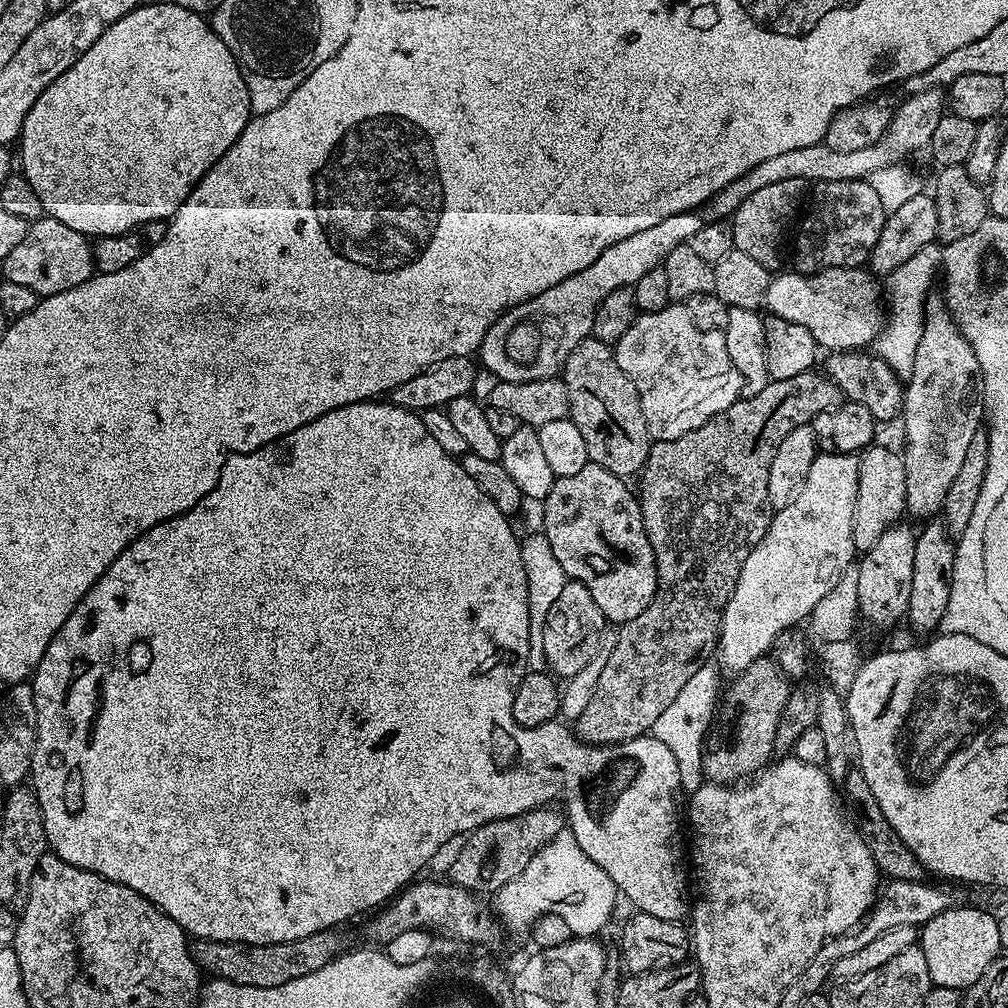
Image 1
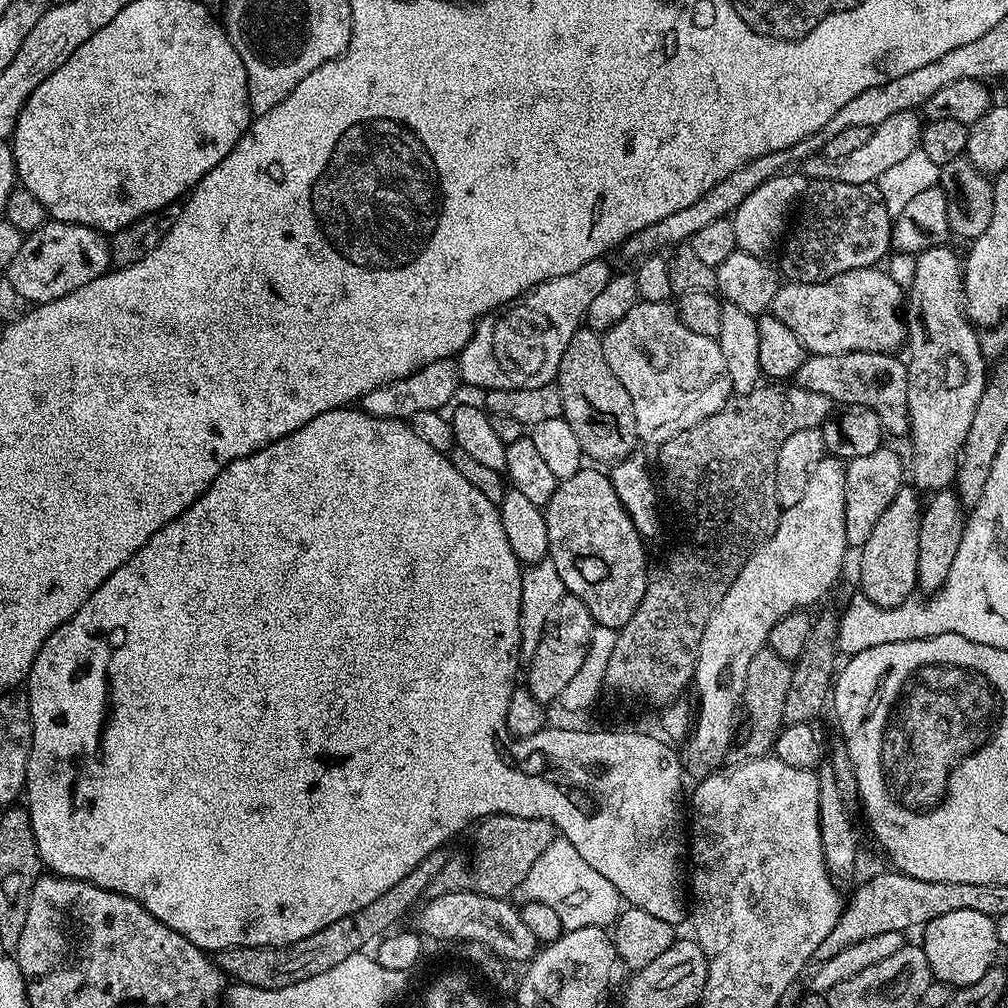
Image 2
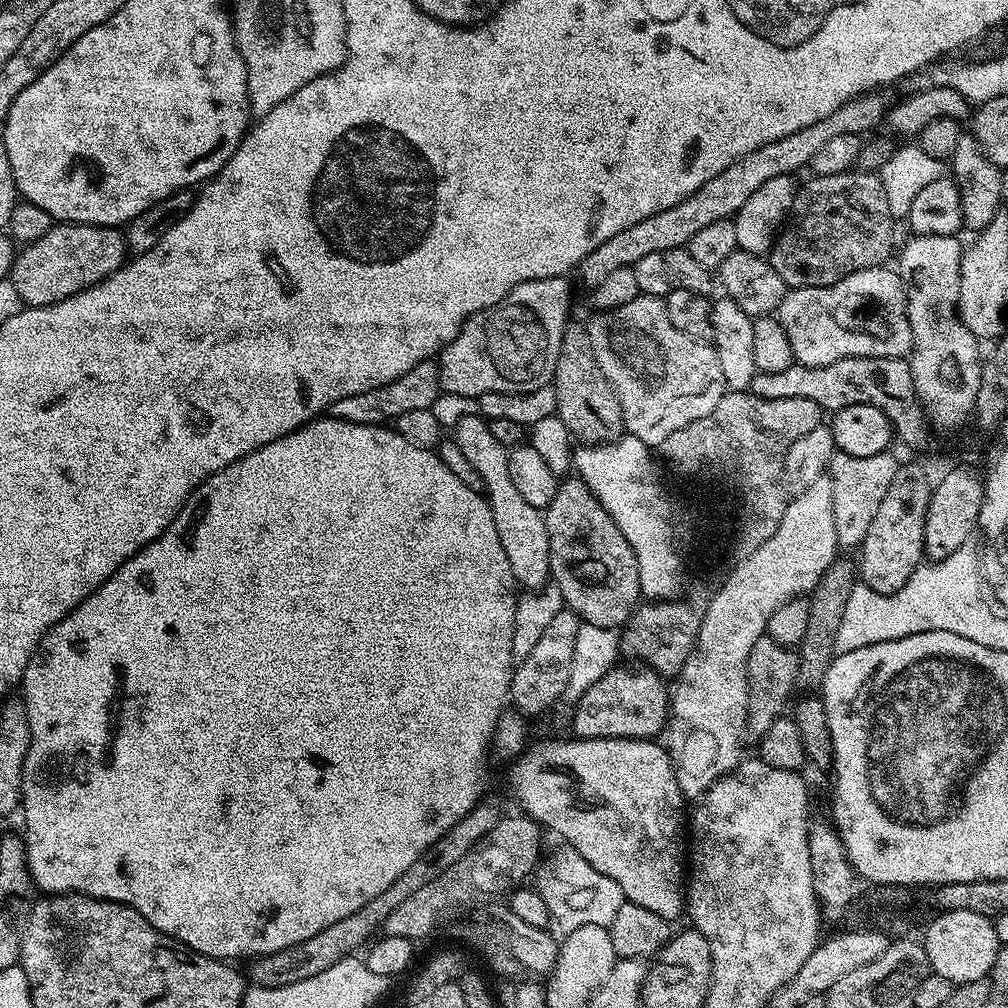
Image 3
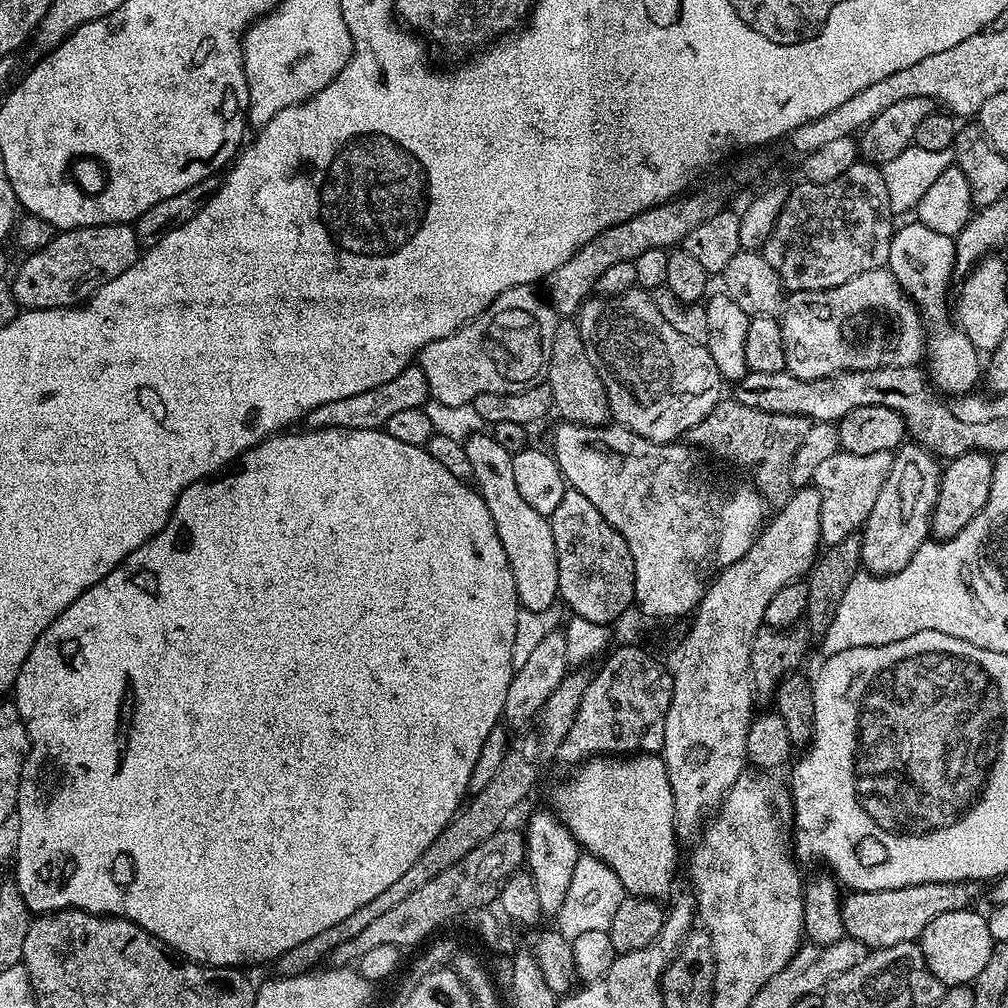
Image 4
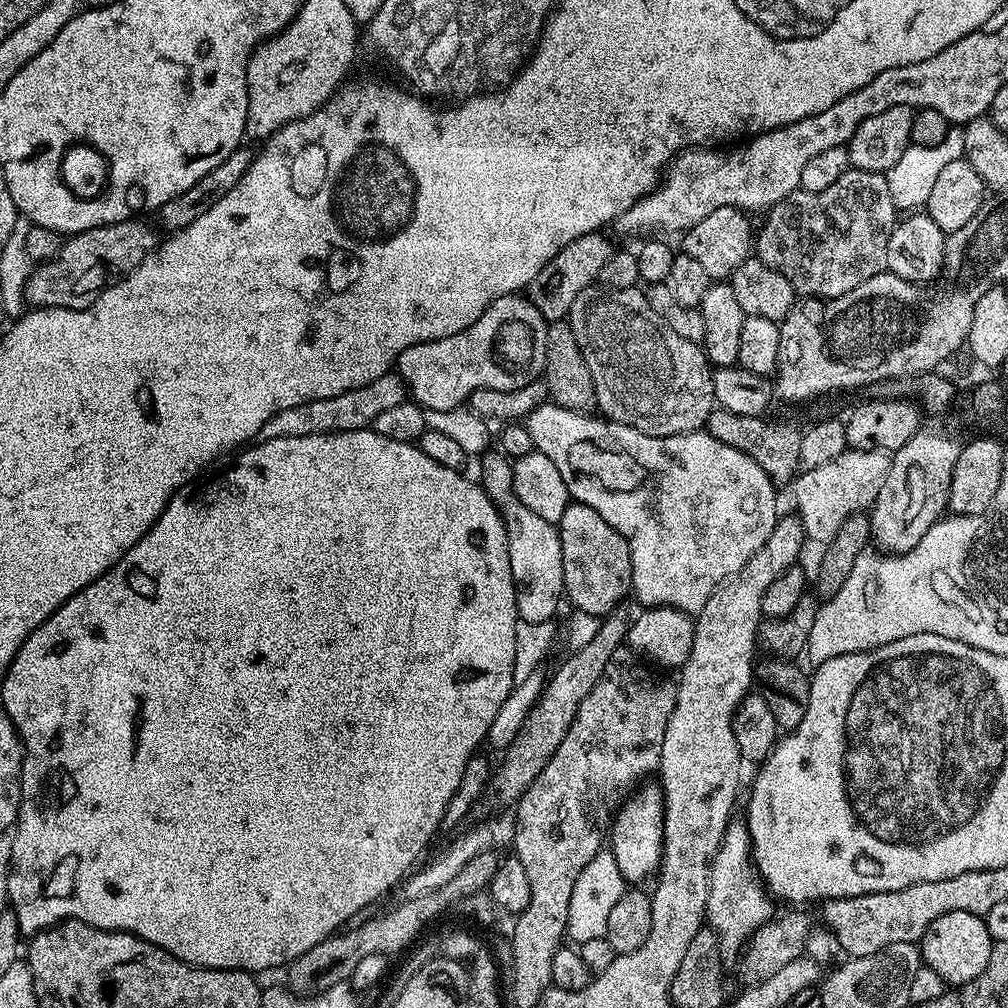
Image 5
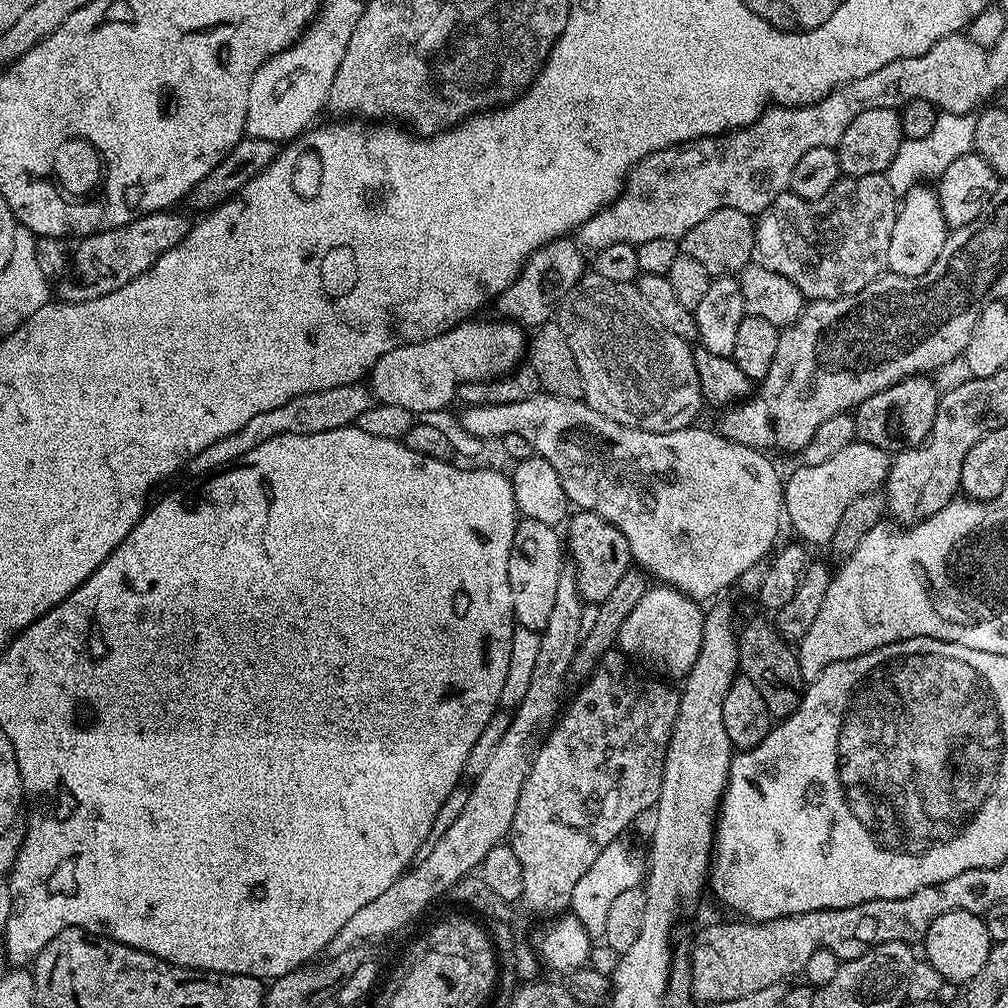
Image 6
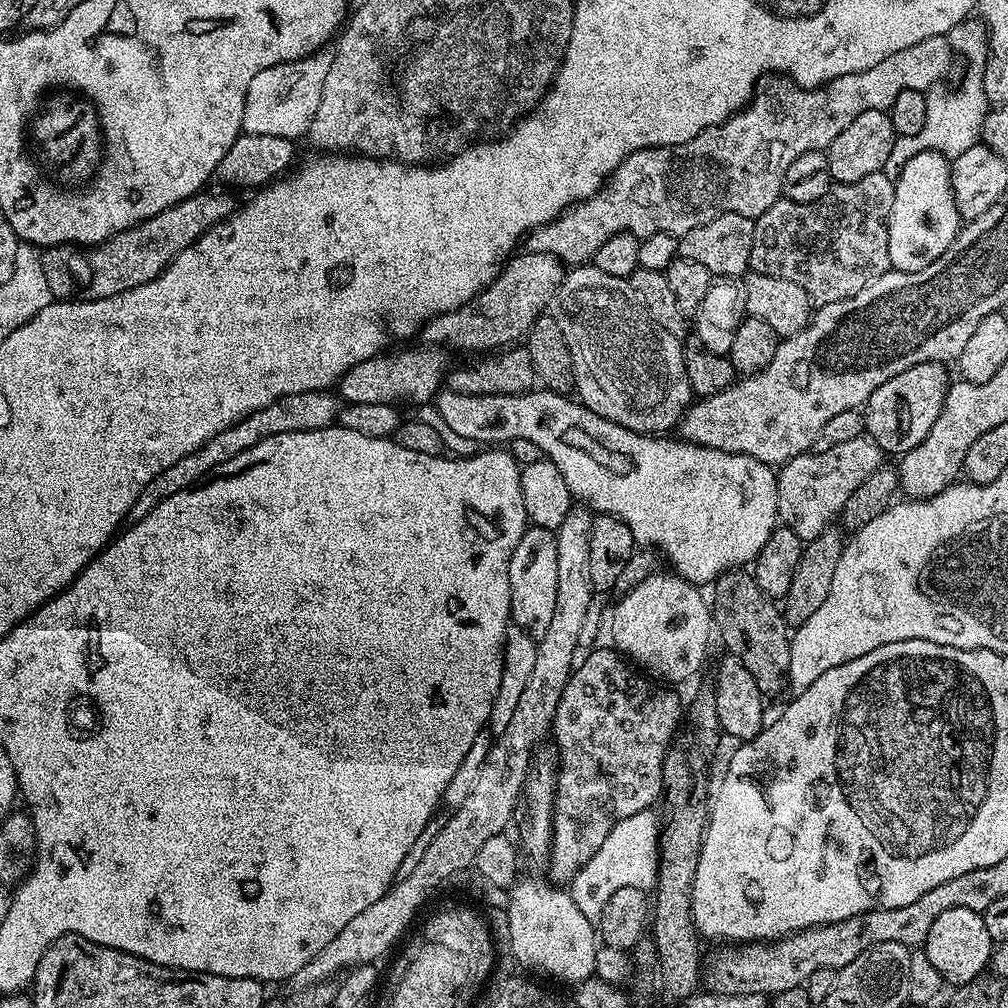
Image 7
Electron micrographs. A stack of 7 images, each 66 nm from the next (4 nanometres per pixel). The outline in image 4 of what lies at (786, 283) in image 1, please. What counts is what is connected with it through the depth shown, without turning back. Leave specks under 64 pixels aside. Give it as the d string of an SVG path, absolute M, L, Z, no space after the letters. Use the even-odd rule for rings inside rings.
M879 268L842 286L821 292L794 292L787 297L779 317L782 346L786 350L786 371L800 380L817 380L839 372L874 370L875 368L910 368L919 365L926 356L926 329L920 319L920 310L893 278L892 273Z

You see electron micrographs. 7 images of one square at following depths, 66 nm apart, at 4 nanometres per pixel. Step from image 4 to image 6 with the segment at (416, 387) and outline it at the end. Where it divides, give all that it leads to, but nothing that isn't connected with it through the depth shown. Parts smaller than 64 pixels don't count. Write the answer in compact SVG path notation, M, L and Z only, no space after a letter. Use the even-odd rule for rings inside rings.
M360 382L334 386L334 390L318 390L314 394L302 394L298 398L290 398L290 402L282 402L282 406L274 406L274 410L257 414L254 418L250 418L250 422L246 422L246 426L242 426L242 430L202 450L202 454L195 456L186 465L187 471L192 471L196 475L193 477L196 478L211 474L226 467L227 464L234 463L242 454L250 454L254 446L262 446L262 442L270 442L270 438L278 438L286 434L326 434L326 430L351 428L373 403L374 397L371 391Z

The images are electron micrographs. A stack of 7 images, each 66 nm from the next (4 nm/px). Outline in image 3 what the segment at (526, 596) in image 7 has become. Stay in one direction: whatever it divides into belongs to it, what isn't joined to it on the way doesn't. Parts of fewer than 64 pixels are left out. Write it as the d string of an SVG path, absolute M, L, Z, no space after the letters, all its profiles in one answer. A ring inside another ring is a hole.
M477 414L467 416L457 422L454 439L460 445L462 455L470 461L470 466L482 478L483 495L486 497L494 526L498 529L498 538L502 542L502 550L506 550L506 559L510 562L510 570L514 574L517 585L524 590L539 590L549 583L550 570L550 538L546 534L546 522L543 511L518 494L514 482L510 478L509 449L494 438L488 420Z

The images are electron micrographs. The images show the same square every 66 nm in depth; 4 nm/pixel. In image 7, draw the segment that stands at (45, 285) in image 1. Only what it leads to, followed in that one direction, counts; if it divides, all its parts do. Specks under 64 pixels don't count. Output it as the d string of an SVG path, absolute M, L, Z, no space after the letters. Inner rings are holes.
M201 190L196 193L195 196L191 196L189 200L183 200L182 202L178 202L174 206L170 206L166 210L162 210L158 214L154 214L154 218L146 218L141 222L141 224L135 224L134 226L130 226L126 230L122 230L118 234L114 234L108 240L103 240L101 244L95 245L91 249L92 257L88 260L88 268L92 271L92 281L88 284L88 292L87 295L89 297L95 298L97 300L104 300L107 296L113 296L114 294L122 294L122 290L130 290L134 286L142 286L146 282L150 282L154 278L158 278L162 274L162 270L165 266L174 259L178 254L182 254L182 250L186 250L186 246L190 246L193 242L199 238L202 234L206 234L210 229L212 229L215 224L218 222L222 222L227 216L231 216L233 212L236 211L238 207L238 201L235 200L234 197L231 196L233 193L228 190L220 190L224 192L208 192L209 190Z

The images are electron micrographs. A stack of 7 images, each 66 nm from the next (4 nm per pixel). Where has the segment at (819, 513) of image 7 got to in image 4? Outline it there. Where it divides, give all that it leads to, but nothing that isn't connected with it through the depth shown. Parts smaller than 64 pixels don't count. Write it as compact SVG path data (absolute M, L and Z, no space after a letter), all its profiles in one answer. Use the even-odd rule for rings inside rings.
M835 452L826 462L818 465L812 484L820 495L820 539L825 545L842 542L842 538L855 536L863 529L874 501L882 491L882 482L890 474L893 453L850 454Z

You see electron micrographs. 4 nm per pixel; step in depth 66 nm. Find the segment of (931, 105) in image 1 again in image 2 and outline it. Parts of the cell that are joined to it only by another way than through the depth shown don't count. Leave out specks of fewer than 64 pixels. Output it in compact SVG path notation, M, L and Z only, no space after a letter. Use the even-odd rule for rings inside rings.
M915 109L894 114L874 128L866 142L858 146L857 150L852 150L850 154L830 157L816 153L808 156L801 161L801 175L807 176L809 181L844 181L851 185L875 183L886 170L910 156L919 147L923 125L921 115ZM604 258L591 260L586 262L586 266L578 266L578 270L570 274L550 278L534 286L523 296L517 296L511 304L482 317L476 323L474 334L458 354L461 381L470 387L494 390L530 390L534 386L553 383L562 362L562 354L566 354L570 338L574 338L574 334L582 326L582 318L587 317L590 302L594 302L594 298L605 289L614 275L614 269L606 261Z

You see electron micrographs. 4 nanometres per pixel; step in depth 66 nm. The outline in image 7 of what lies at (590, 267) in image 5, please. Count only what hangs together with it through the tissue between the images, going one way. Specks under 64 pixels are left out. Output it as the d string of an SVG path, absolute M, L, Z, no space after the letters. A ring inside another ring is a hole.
M521 251L509 259L494 282L488 284L470 303L462 305L458 310L438 314L433 320L427 320L422 329L423 343L428 346L453 344L456 348L480 352L523 341L536 319L545 315L562 286L565 275L566 265L557 256L545 252Z

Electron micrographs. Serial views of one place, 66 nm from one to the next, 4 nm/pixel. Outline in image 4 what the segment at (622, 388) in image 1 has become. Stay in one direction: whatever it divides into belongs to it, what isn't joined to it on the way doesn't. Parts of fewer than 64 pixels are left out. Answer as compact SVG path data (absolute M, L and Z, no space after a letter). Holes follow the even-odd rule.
M572 318L559 321L554 330L554 346L550 346L550 366L547 381L552 391L552 403L555 411L561 412L563 419L570 424L587 424L604 426L609 423L608 395L606 386L594 366L590 362L590 354L586 354L586 346L582 342L579 323Z

